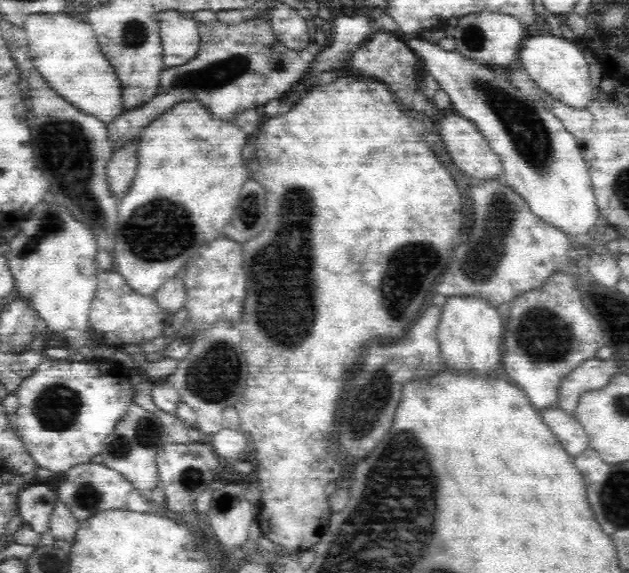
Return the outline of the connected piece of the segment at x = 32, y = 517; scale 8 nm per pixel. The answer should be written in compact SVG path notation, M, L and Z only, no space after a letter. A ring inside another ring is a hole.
M26 484L16 492L17 519L35 532L43 532L50 527L51 502L43 500L43 496L53 494L52 489L43 484Z

